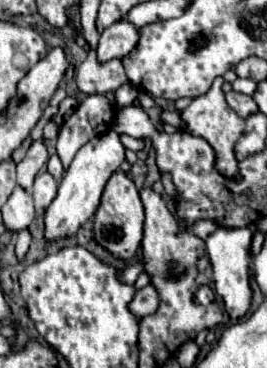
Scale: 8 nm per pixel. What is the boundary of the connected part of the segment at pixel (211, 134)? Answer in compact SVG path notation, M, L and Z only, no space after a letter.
M217 77L211 85L211 89L197 97L187 109L181 111L181 119L185 121L185 131L193 133L193 135L199 135L203 137L205 141L209 141L209 145L215 149L217 153L217 169L225 175L225 177L239 177L237 175L237 161L235 161L235 143L237 139L243 134L245 129L245 121L225 101L225 95L221 91L221 85L223 85L223 77Z

